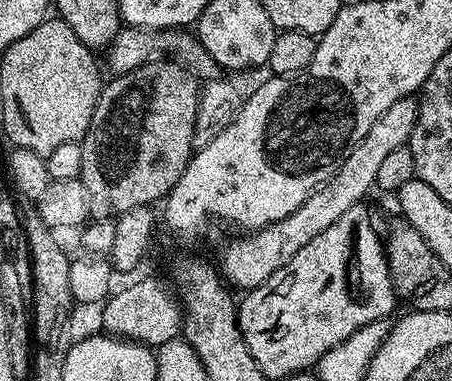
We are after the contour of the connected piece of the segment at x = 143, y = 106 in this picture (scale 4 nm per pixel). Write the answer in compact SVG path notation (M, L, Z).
M154 58L133 72L113 76L110 81L102 87L95 114L91 114L89 128L79 142L83 150L79 179L85 183L89 215L94 220L113 220L127 210L135 210L135 206L153 206L156 200L164 201L195 151L193 135L202 85L184 64L172 58Z

